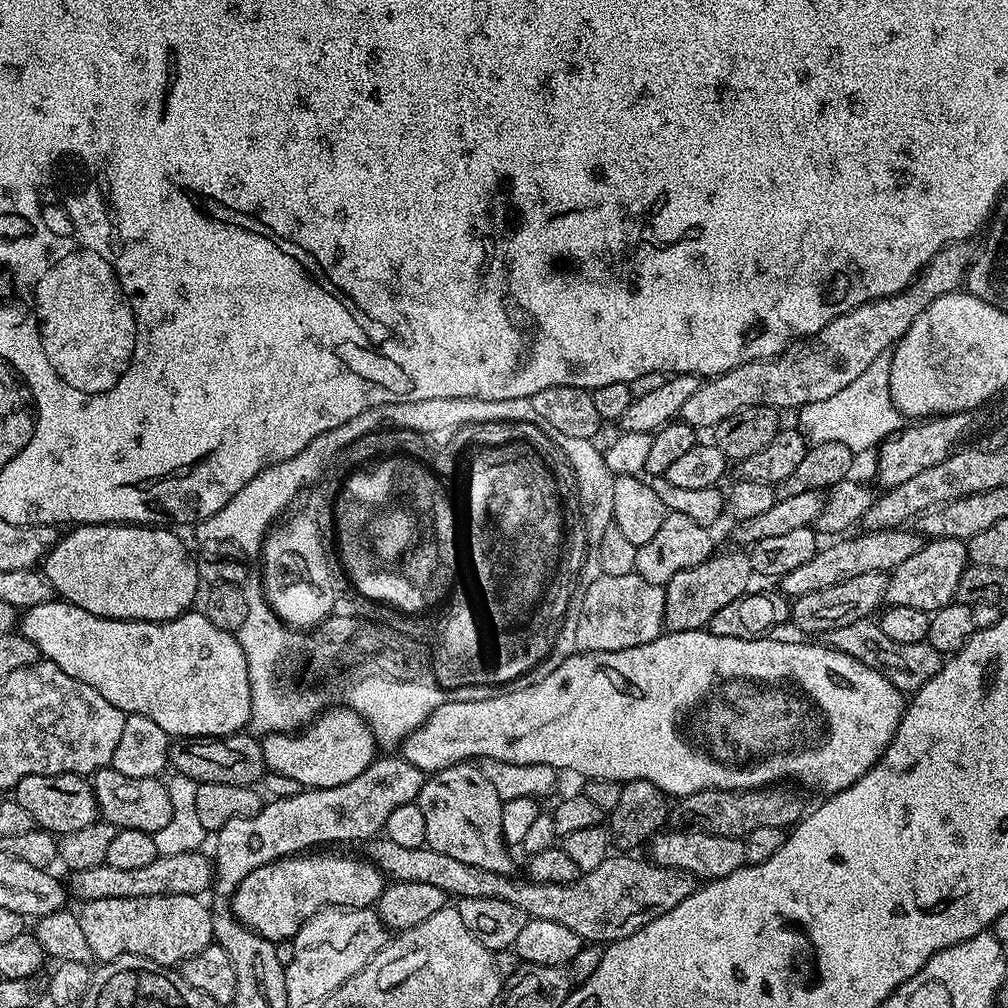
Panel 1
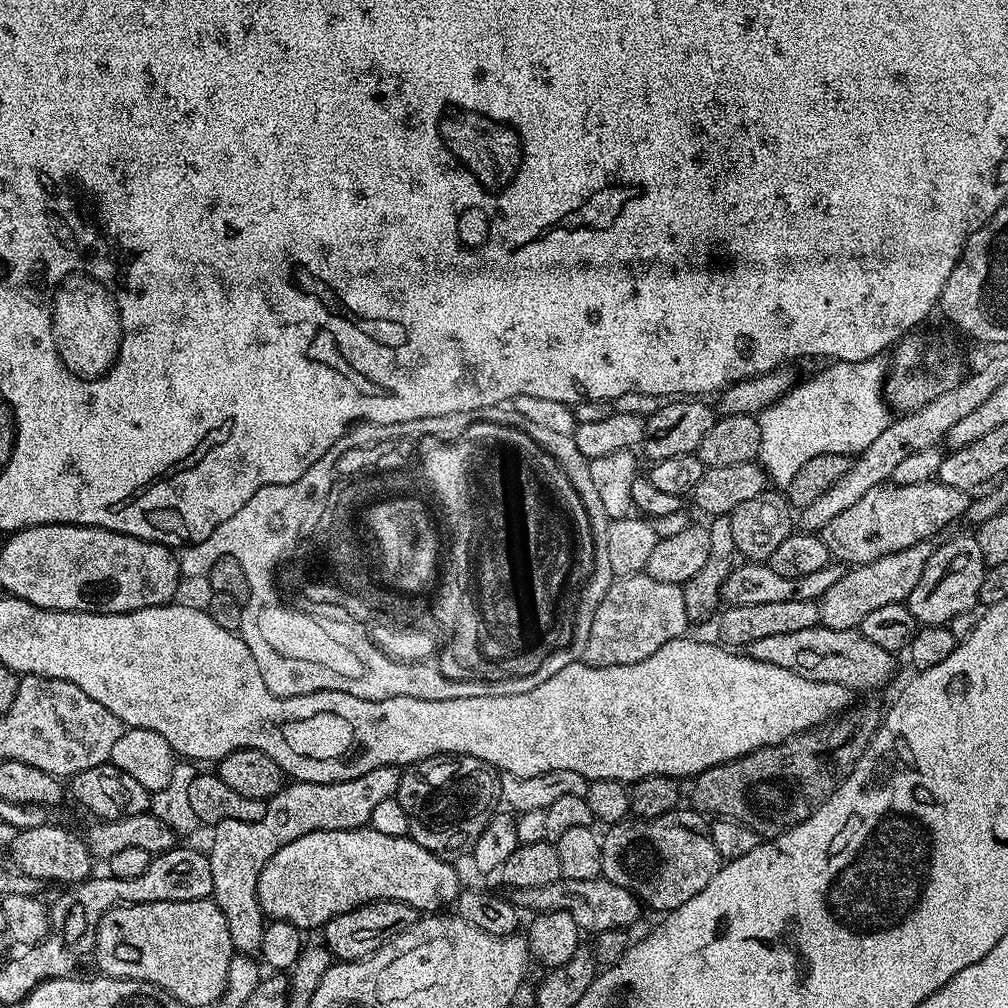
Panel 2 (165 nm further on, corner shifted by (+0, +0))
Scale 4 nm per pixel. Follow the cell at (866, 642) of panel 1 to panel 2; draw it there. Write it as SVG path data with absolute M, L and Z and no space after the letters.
M817 626L794 630L794 634L769 634L766 638L758 638L758 642L750 642L746 652L755 660L782 666L782 670L790 670L802 678L834 682L849 690L884 688L896 672L897 657L882 650L882 646L874 646L874 642L858 630L830 630Z

